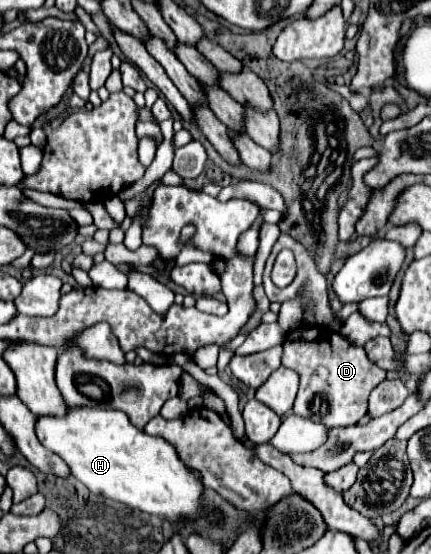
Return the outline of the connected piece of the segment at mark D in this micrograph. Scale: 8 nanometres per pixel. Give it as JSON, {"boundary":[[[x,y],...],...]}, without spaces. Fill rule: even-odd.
{"boundary":[[[307,326],[287,334],[283,344],[283,366],[301,376],[301,386],[293,406],[295,414],[323,422],[327,428],[353,426],[367,414],[367,400],[371,390],[381,384],[387,372],[375,366],[363,348],[349,344],[337,332],[319,326]]]}

